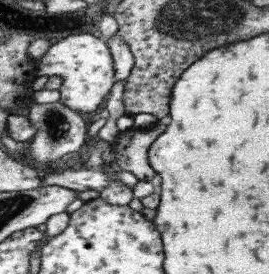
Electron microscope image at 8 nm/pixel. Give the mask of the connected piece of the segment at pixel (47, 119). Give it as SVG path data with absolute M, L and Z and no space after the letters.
M59 99L52 103L35 103L29 108L27 115L30 125L35 129L33 138L26 143L23 153L35 162L45 164L60 159L67 153L74 153L82 150L85 130L84 121L80 114L63 105Z

